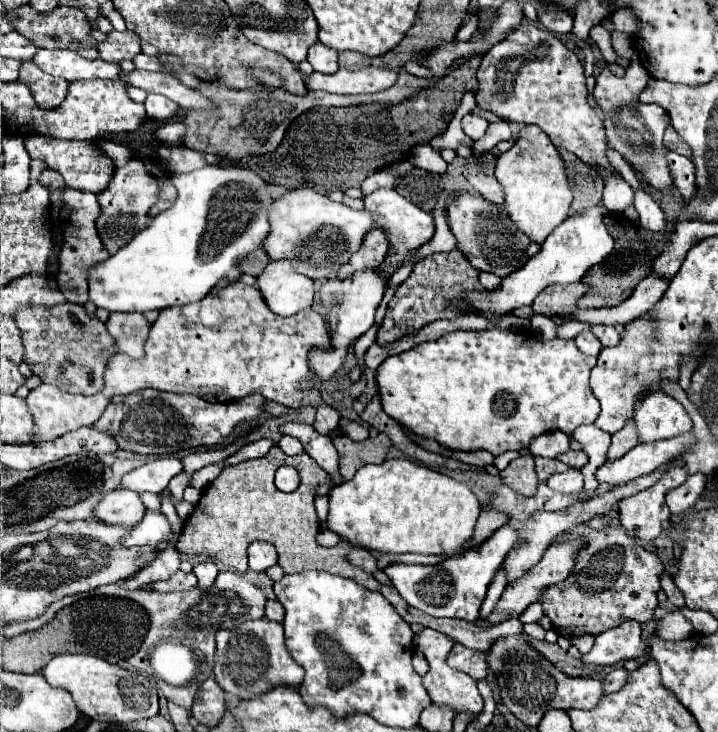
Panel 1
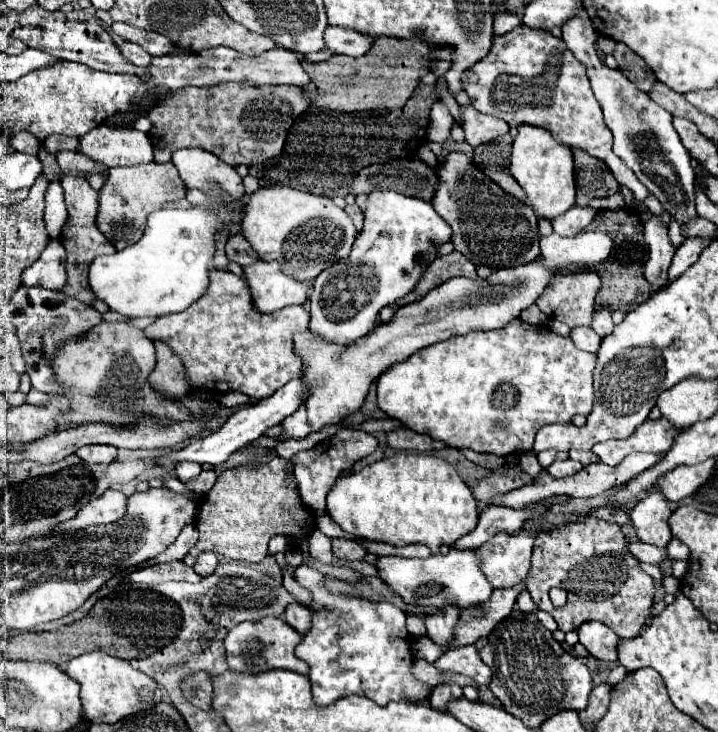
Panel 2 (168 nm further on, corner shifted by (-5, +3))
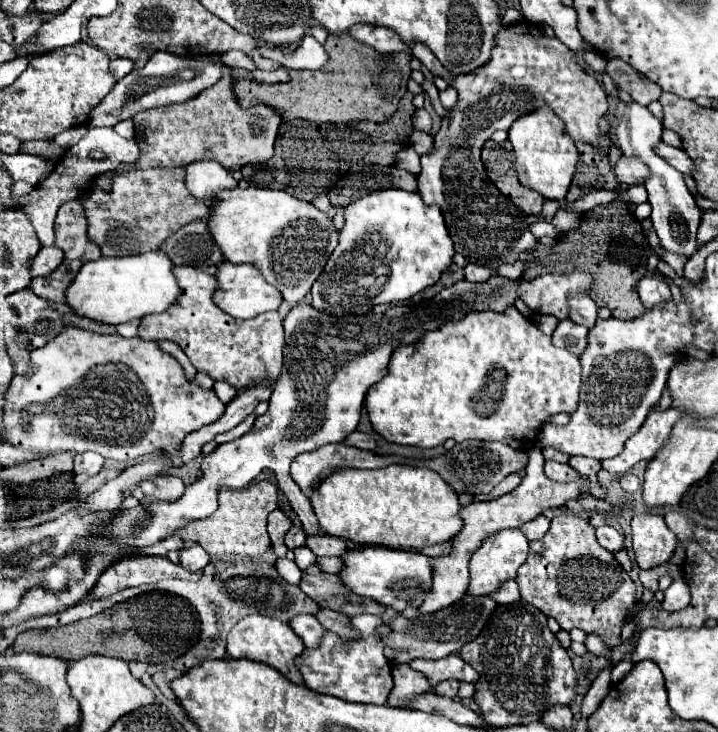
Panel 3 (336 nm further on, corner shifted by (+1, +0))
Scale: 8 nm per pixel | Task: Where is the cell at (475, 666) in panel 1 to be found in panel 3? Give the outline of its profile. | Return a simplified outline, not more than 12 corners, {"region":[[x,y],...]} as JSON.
{"region":[[459,655],[435,661],[415,659],[431,687],[447,679],[475,683],[475,669]]}

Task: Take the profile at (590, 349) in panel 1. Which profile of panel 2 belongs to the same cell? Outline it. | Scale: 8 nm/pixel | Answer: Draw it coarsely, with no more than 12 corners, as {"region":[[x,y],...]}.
{"region":[[579,326],[571,330],[577,348],[597,352],[601,336],[593,328]]}

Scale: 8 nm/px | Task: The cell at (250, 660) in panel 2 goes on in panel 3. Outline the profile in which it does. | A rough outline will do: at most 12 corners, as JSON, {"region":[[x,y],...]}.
{"region":[[247,615],[227,637],[231,659],[303,683],[303,639],[283,621]]}

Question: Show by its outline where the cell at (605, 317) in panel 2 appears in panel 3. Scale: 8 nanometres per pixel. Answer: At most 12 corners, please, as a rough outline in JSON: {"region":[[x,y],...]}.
{"region":[[571,293],[569,319],[591,329],[597,305],[589,295]]}

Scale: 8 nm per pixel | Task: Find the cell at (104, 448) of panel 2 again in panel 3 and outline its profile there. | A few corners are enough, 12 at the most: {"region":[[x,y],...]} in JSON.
{"region":[[99,453],[75,455],[75,475],[97,475],[103,467]]}

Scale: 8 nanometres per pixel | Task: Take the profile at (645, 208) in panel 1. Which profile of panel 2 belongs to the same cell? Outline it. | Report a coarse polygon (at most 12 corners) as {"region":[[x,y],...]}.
{"region":[[659,216],[645,222],[649,246],[645,278],[665,282],[675,254],[669,226]]}

